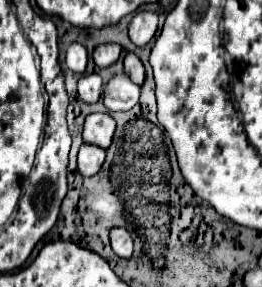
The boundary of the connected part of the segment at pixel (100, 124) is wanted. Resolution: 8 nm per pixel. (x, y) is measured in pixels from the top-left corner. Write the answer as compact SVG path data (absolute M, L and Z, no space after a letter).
M93 113L85 119L83 143L95 145L101 149L109 149L115 135L115 119L107 113Z

